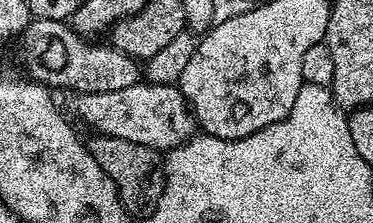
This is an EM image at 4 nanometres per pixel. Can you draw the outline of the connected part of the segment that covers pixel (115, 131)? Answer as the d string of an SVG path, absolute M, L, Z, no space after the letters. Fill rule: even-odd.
M139 82L124 86L124 90L93 93L89 100L86 120L103 137L142 144L151 150L169 150L191 135L192 116L181 91L176 90L174 84Z

